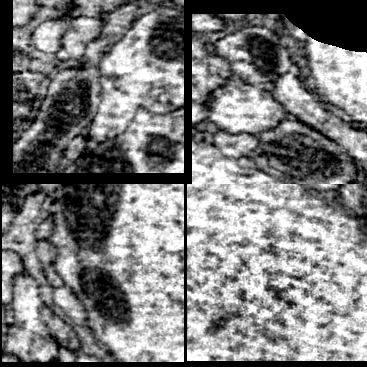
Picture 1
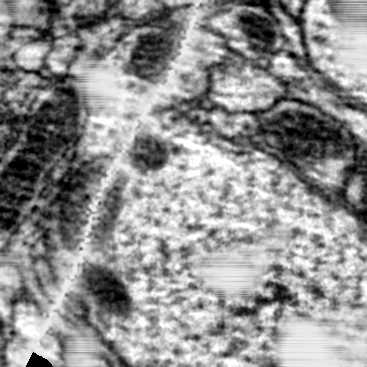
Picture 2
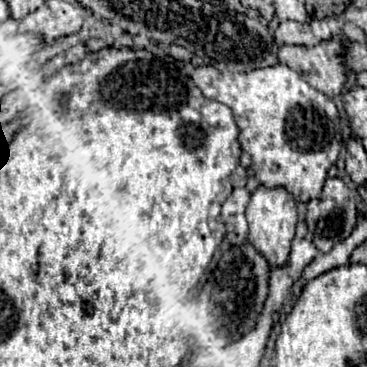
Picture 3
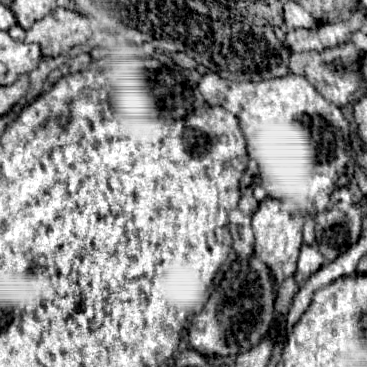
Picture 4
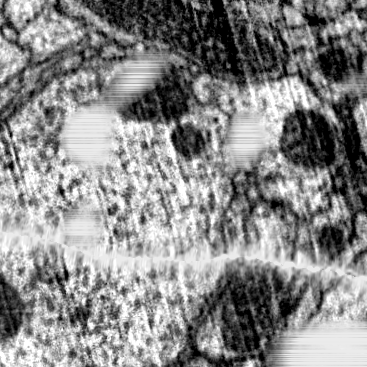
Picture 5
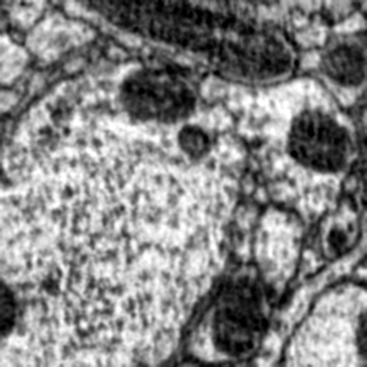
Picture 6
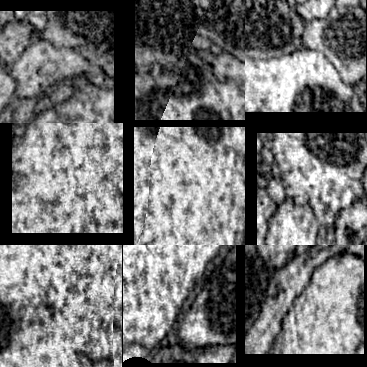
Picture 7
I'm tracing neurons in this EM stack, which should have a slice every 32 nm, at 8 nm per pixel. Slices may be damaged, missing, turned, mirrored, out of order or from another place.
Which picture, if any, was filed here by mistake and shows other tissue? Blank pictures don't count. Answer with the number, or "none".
none

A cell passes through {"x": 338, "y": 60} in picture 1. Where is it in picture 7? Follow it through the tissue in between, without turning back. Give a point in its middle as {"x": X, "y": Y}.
{"x": 349, "y": 304}

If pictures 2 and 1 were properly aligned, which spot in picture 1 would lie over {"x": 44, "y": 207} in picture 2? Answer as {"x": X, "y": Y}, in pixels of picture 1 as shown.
{"x": 48, "y": 191}

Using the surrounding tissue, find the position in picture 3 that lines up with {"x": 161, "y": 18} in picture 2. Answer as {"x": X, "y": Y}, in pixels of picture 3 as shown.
{"x": 346, "y": 128}

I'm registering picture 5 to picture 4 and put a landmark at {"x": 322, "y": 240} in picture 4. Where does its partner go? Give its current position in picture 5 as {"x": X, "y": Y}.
{"x": 315, "y": 240}

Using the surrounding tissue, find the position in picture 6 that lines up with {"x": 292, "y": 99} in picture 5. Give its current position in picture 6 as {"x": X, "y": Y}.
{"x": 299, "y": 100}

